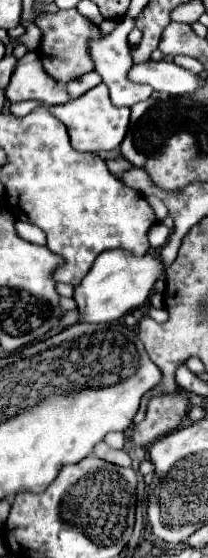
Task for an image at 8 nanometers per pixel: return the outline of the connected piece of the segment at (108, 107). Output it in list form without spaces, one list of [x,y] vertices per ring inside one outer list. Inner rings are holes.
[[[99,84],[85,96],[71,100],[69,104],[61,104],[57,108],[49,108],[65,126],[71,138],[71,146],[79,152],[99,152],[99,150],[115,150],[121,146],[127,126],[129,126],[129,108],[117,108],[109,100],[109,88]]]

